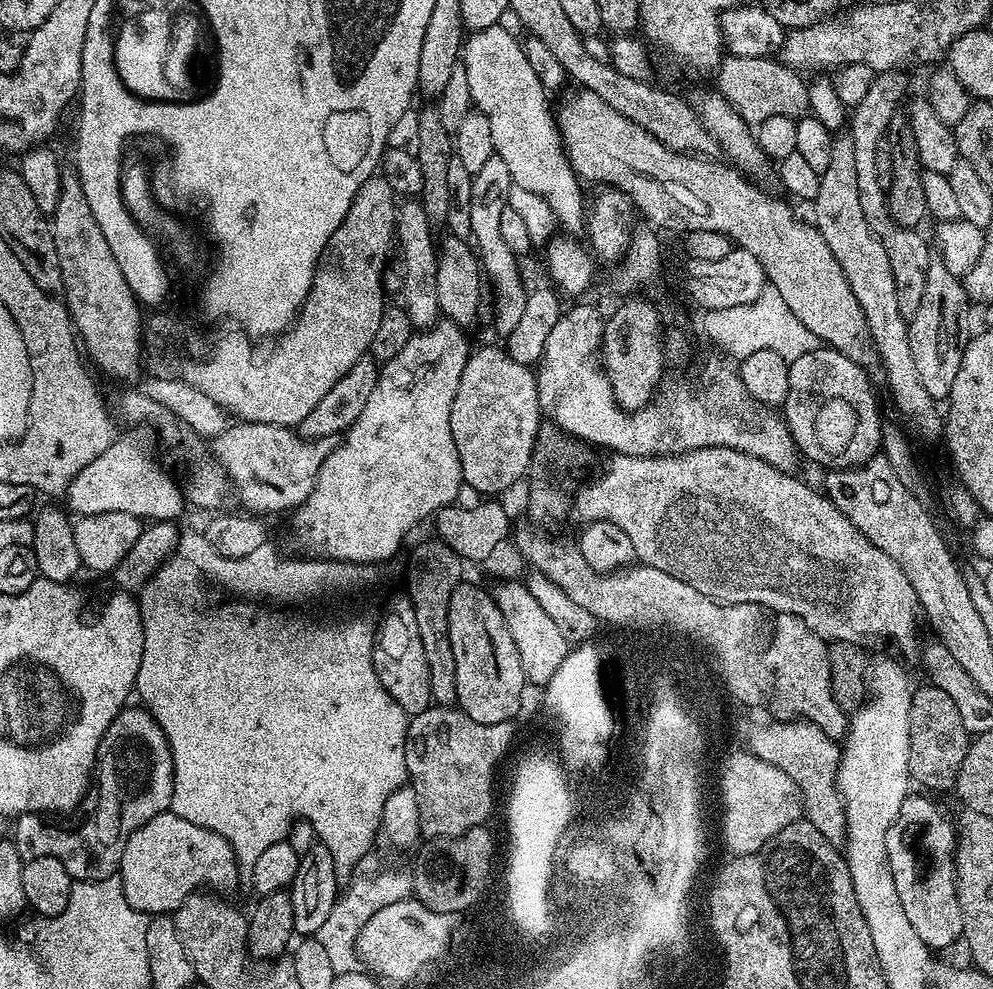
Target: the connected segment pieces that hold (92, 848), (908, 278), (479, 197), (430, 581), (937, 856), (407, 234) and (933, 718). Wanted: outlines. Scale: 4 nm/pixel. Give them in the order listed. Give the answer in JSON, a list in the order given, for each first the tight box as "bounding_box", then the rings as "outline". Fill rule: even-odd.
[{"bounding_box":[14,706,174,881],"outline":[[[125,706],[114,718],[114,722],[110,722],[106,734],[100,739],[94,779],[89,783],[88,791],[68,825],[59,824],[56,821],[59,819],[34,812],[26,812],[23,816],[15,817],[14,841],[23,861],[27,862],[34,858],[58,858],[58,862],[62,862],[62,866],[73,881],[105,880],[119,873],[122,850],[126,850],[126,842],[133,830],[150,822],[150,818],[154,818],[159,812],[171,809],[174,766],[168,739],[156,719],[145,708],[132,707]]]},{"bounding_box":[846,70,930,317],"outline":[[[900,70],[877,72],[872,77],[870,90],[862,97],[850,112],[850,125],[846,134],[851,137],[854,146],[854,167],[858,182],[858,199],[862,205],[862,215],[866,217],[870,230],[886,248],[886,258],[890,258],[890,270],[894,270],[894,290],[898,290],[898,310],[912,317],[918,310],[918,302],[922,302],[922,289],[926,287],[926,270],[930,253],[928,244],[919,235],[917,229],[906,228],[894,222],[888,209],[888,193],[878,182],[878,150],[886,140],[888,117],[897,115],[900,99],[908,88],[905,73]]]},{"bounding_box":[470,154,528,338],"outline":[[[494,154],[486,160],[480,170],[473,173],[470,196],[471,237],[480,257],[481,267],[494,284],[494,314],[496,316],[494,326],[504,338],[518,326],[528,293],[527,289],[522,286],[518,270],[519,259],[510,250],[510,246],[503,241],[502,233],[499,231],[499,219],[502,218],[502,210],[508,207],[512,185],[510,170],[507,169],[506,162]]]},{"bounding_box":[406,538,462,706],"outline":[[[432,538],[425,544],[420,544],[412,552],[412,561],[408,564],[408,588],[406,594],[414,602],[414,614],[418,618],[418,634],[422,638],[422,651],[426,654],[426,666],[430,666],[430,694],[433,701],[440,706],[452,706],[456,704],[456,683],[458,674],[454,666],[454,646],[450,646],[450,626],[448,615],[450,614],[450,594],[462,583],[460,576],[462,560],[456,552],[439,538]]]},{"bounding_box":[886,794,964,950],"outline":[[[909,794],[902,802],[902,810],[898,810],[898,818],[894,818],[886,834],[886,854],[906,919],[928,948],[939,950],[950,947],[964,935],[954,863],[958,828],[948,821],[947,814],[931,800],[931,795],[920,795],[924,796]]]},{"bounding_box":[386,198,441,330],"outline":[[[408,198],[396,210],[395,243],[398,245],[398,255],[386,272],[386,288],[396,295],[395,303],[404,309],[410,318],[413,329],[423,330],[432,327],[441,319],[438,306],[438,290],[436,289],[436,254],[437,241],[432,241],[433,223],[423,209],[421,201]],[[400,252],[400,257],[399,256]],[[396,264],[396,265],[395,265]]]},{"bounding_box":[909,682,970,793],"outline":[[[931,682],[917,687],[910,702],[909,777],[924,787],[921,789],[933,793],[955,789],[958,770],[962,766],[962,758],[966,758],[969,743],[970,734],[966,726],[962,726],[962,717],[958,715],[958,706],[954,706],[954,698]]]}]

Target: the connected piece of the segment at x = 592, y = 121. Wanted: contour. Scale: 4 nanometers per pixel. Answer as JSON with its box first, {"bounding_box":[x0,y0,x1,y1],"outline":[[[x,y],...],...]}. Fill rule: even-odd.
{"bounding_box":[555,87,877,365],"outline":[[[581,87],[573,96],[568,96],[555,109],[556,127],[560,129],[560,138],[564,141],[564,153],[581,181],[593,180],[596,186],[617,187],[627,193],[636,205],[637,211],[649,220],[656,230],[665,228],[668,232],[687,234],[694,230],[714,230],[726,234],[735,247],[750,250],[754,258],[762,266],[767,283],[778,294],[782,294],[786,306],[794,310],[794,316],[814,334],[823,345],[836,348],[854,363],[870,365],[877,359],[876,349],[866,326],[866,314],[862,314],[862,306],[858,306],[858,298],[854,298],[854,290],[846,282],[846,274],[842,274],[842,266],[830,254],[830,246],[826,246],[826,238],[811,223],[799,220],[792,213],[791,203],[783,204],[772,196],[767,196],[760,188],[755,188],[747,175],[741,174],[735,167],[723,168],[712,158],[687,152],[676,152],[666,147],[654,134],[650,134],[637,122],[614,110],[609,103],[602,101],[598,95]]]}

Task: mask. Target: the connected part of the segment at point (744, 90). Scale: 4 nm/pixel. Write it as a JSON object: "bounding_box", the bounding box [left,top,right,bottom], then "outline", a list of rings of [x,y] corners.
{"bounding_box":[715,54,808,126],"outline":[[[728,54],[721,59],[720,67],[715,69],[716,76],[715,87],[720,95],[726,98],[726,102],[730,102],[730,106],[736,113],[749,124],[749,126],[759,126],[762,122],[766,122],[766,118],[774,118],[775,116],[791,116],[799,118],[808,112],[808,86],[802,79],[799,80],[797,73],[780,63],[779,59],[769,58],[768,56],[759,56],[758,58],[738,58],[737,56]]]}

